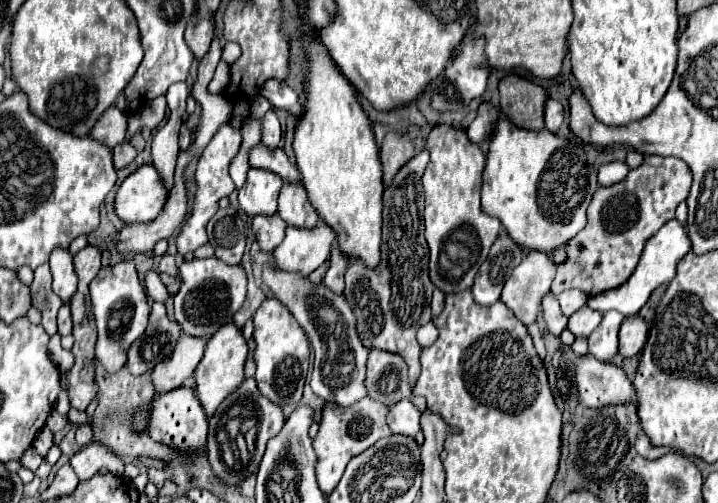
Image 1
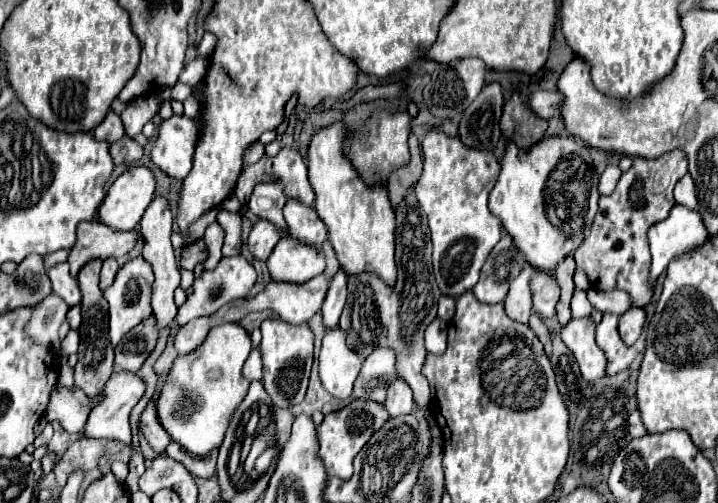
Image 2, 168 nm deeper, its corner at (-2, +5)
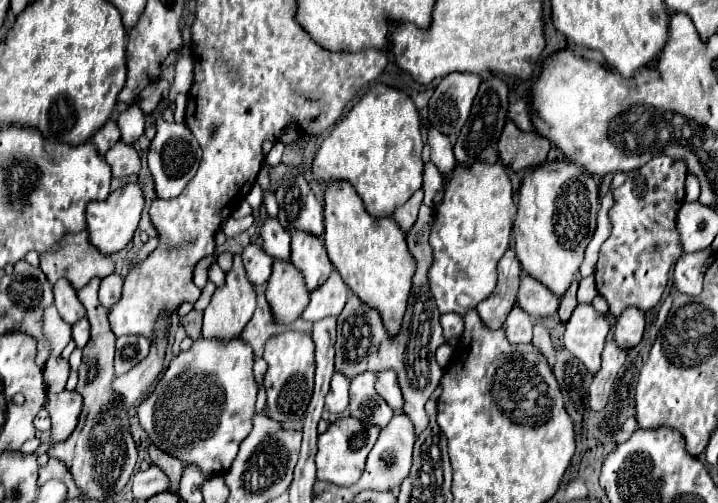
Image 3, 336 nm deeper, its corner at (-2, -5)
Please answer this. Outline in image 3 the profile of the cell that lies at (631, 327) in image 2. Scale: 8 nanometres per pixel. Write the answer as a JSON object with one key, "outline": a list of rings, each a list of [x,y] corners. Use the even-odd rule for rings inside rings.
{"outline":[[[636,307],[624,309],[624,313],[616,319],[614,325],[614,341],[622,349],[630,349],[640,343],[644,333],[644,311]]]}

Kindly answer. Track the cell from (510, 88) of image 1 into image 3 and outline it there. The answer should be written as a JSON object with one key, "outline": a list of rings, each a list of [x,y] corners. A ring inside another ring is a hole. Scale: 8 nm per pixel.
{"outline":[[[512,121],[506,123],[498,139],[498,157],[512,171],[524,171],[538,167],[546,161],[550,151],[550,141],[538,133],[522,133]]]}

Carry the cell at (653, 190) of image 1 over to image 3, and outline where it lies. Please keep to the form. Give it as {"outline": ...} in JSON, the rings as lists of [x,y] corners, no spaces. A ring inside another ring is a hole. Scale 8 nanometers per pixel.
{"outline":[[[658,155],[648,161],[644,167],[628,171],[628,179],[624,185],[614,189],[614,207],[610,209],[612,233],[604,241],[600,249],[600,259],[596,265],[596,287],[598,293],[610,303],[610,313],[618,317],[626,307],[638,307],[642,311],[652,309],[660,299],[668,285],[670,267],[680,259],[680,233],[676,231],[676,211],[680,211],[684,203],[684,179],[686,179],[686,163],[682,159],[672,159],[666,155]]]}

